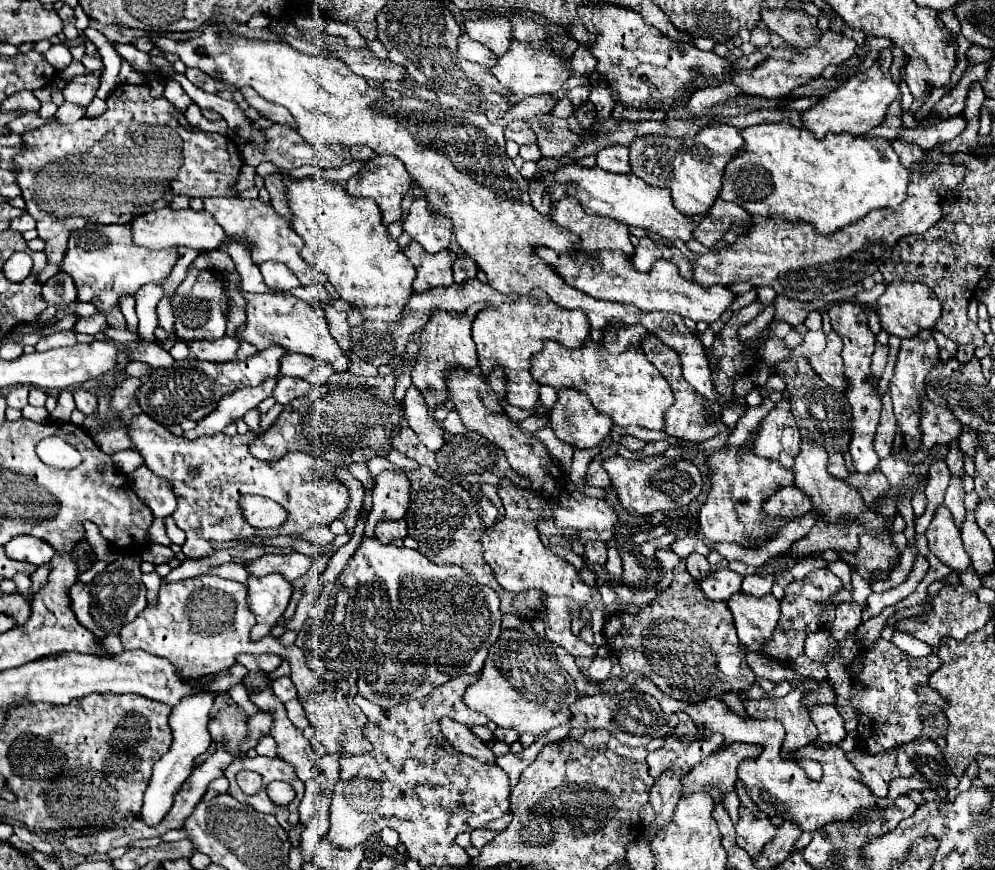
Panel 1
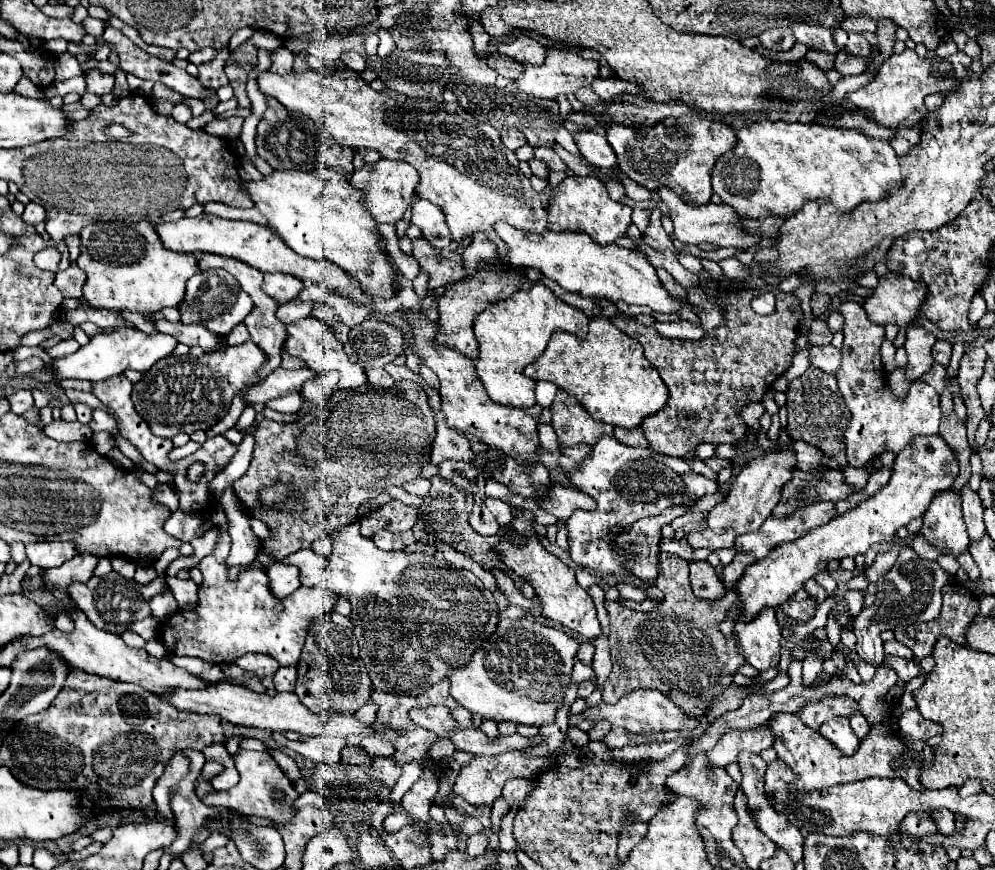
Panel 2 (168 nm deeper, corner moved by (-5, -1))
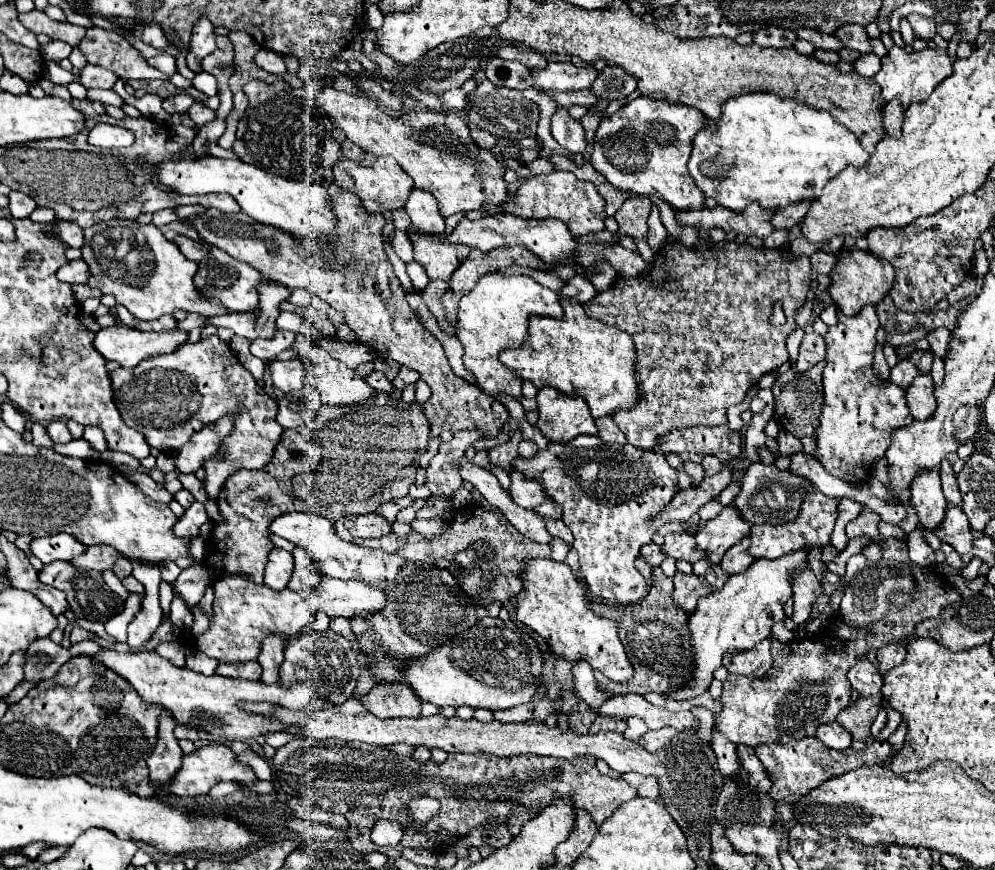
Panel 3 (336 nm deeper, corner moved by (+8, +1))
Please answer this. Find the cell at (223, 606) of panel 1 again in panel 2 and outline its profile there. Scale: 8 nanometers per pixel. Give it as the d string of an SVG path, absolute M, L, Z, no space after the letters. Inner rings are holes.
M220 525L220 539L214 553L210 553L200 561L200 571L204 575L204 581L198 589L198 601L194 603L192 609L181 613L177 611L170 619L164 621L160 629L160 637L168 655L192 655L208 663L234 663L238 657L246 653L262 653L278 659L282 667L298 667L310 619L322 617L324 613L332 611L336 595L324 587L298 587L288 597L288 605L284 605L282 601L276 601L276 597L272 597L264 569L246 569L238 575L238 579L232 581L228 577L228 565L226 565L228 551L230 551L230 535L226 533L226 525Z

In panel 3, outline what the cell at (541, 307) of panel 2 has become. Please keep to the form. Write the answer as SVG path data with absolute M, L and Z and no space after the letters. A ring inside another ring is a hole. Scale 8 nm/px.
M487 273L479 279L477 287L461 297L457 305L457 331L455 337L463 345L463 365L477 377L477 385L487 393L507 393L521 397L521 379L499 361L499 351L507 347L521 347L527 337L529 315L563 317L559 295L539 285L529 275L503 275Z

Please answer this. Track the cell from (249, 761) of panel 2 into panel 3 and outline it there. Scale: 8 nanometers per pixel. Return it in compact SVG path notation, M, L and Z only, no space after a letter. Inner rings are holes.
M207 745L203 749L197 749L195 753L189 753L189 755L183 755L183 761L181 761L181 767L179 771L175 773L175 777L169 781L169 785L165 787L155 787L155 793L157 795L167 795L167 793L173 793L173 795L205 795L209 793L209 789L217 783L217 781L237 781L237 783L251 783L251 781L257 781L255 773L241 765L241 763L235 763L235 755L231 753L229 747L225 745Z

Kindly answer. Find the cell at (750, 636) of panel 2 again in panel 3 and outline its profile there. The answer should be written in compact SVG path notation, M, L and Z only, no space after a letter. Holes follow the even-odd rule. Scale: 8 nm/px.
M765 639L751 651L723 657L723 667L729 673L745 675L749 679L755 679L755 675L765 675L771 669L771 641Z

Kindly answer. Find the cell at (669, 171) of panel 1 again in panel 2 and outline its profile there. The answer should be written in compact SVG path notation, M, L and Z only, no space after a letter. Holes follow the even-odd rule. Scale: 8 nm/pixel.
M698 115L668 117L662 123L646 129L612 125L606 131L606 139L618 157L618 167L632 181L650 191L666 185L688 205L696 207L708 203L712 197L712 165L716 165L716 161L728 149L736 147L736 131L732 127Z

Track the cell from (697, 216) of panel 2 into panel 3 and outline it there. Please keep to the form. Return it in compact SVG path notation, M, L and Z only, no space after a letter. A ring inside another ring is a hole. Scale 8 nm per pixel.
M751 203L745 211L735 213L727 207L715 207L715 209L699 209L699 211L679 211L677 219L685 225L701 225L705 231L711 227L721 227L725 231L735 231L743 235L757 235L761 239L769 237L773 233L771 217L775 215L775 209L761 209L759 203Z

